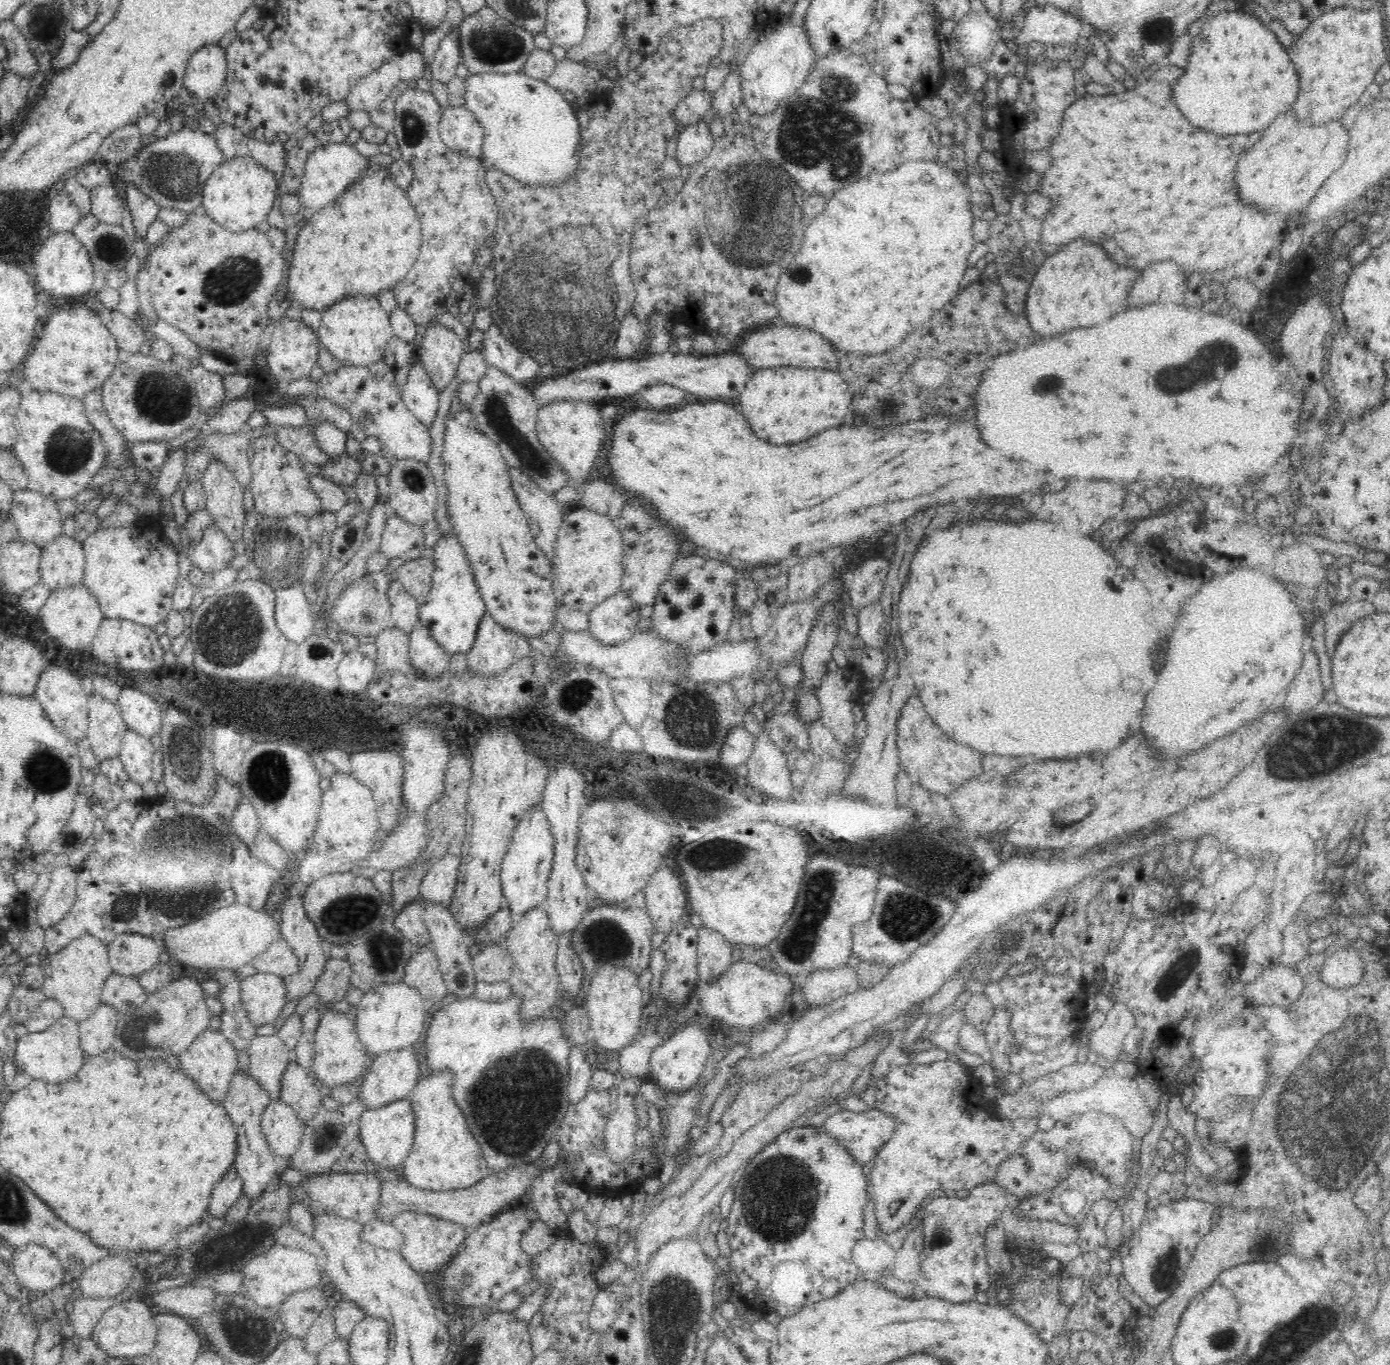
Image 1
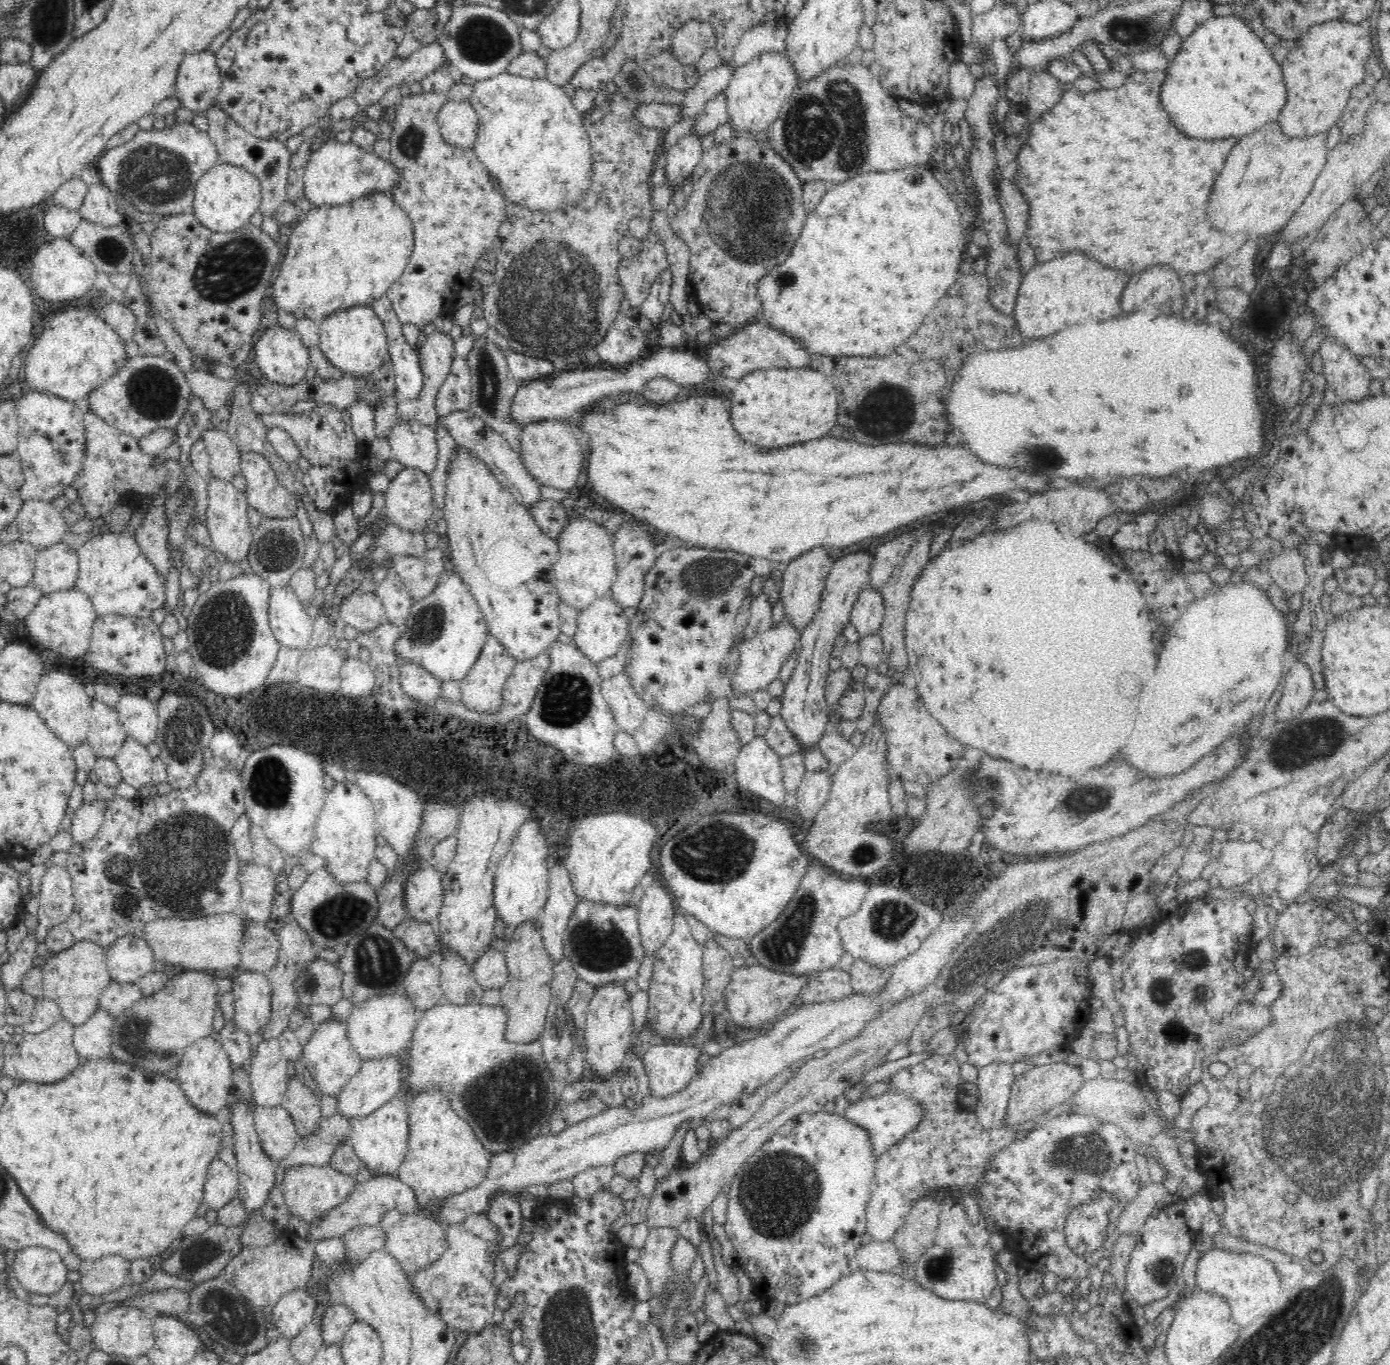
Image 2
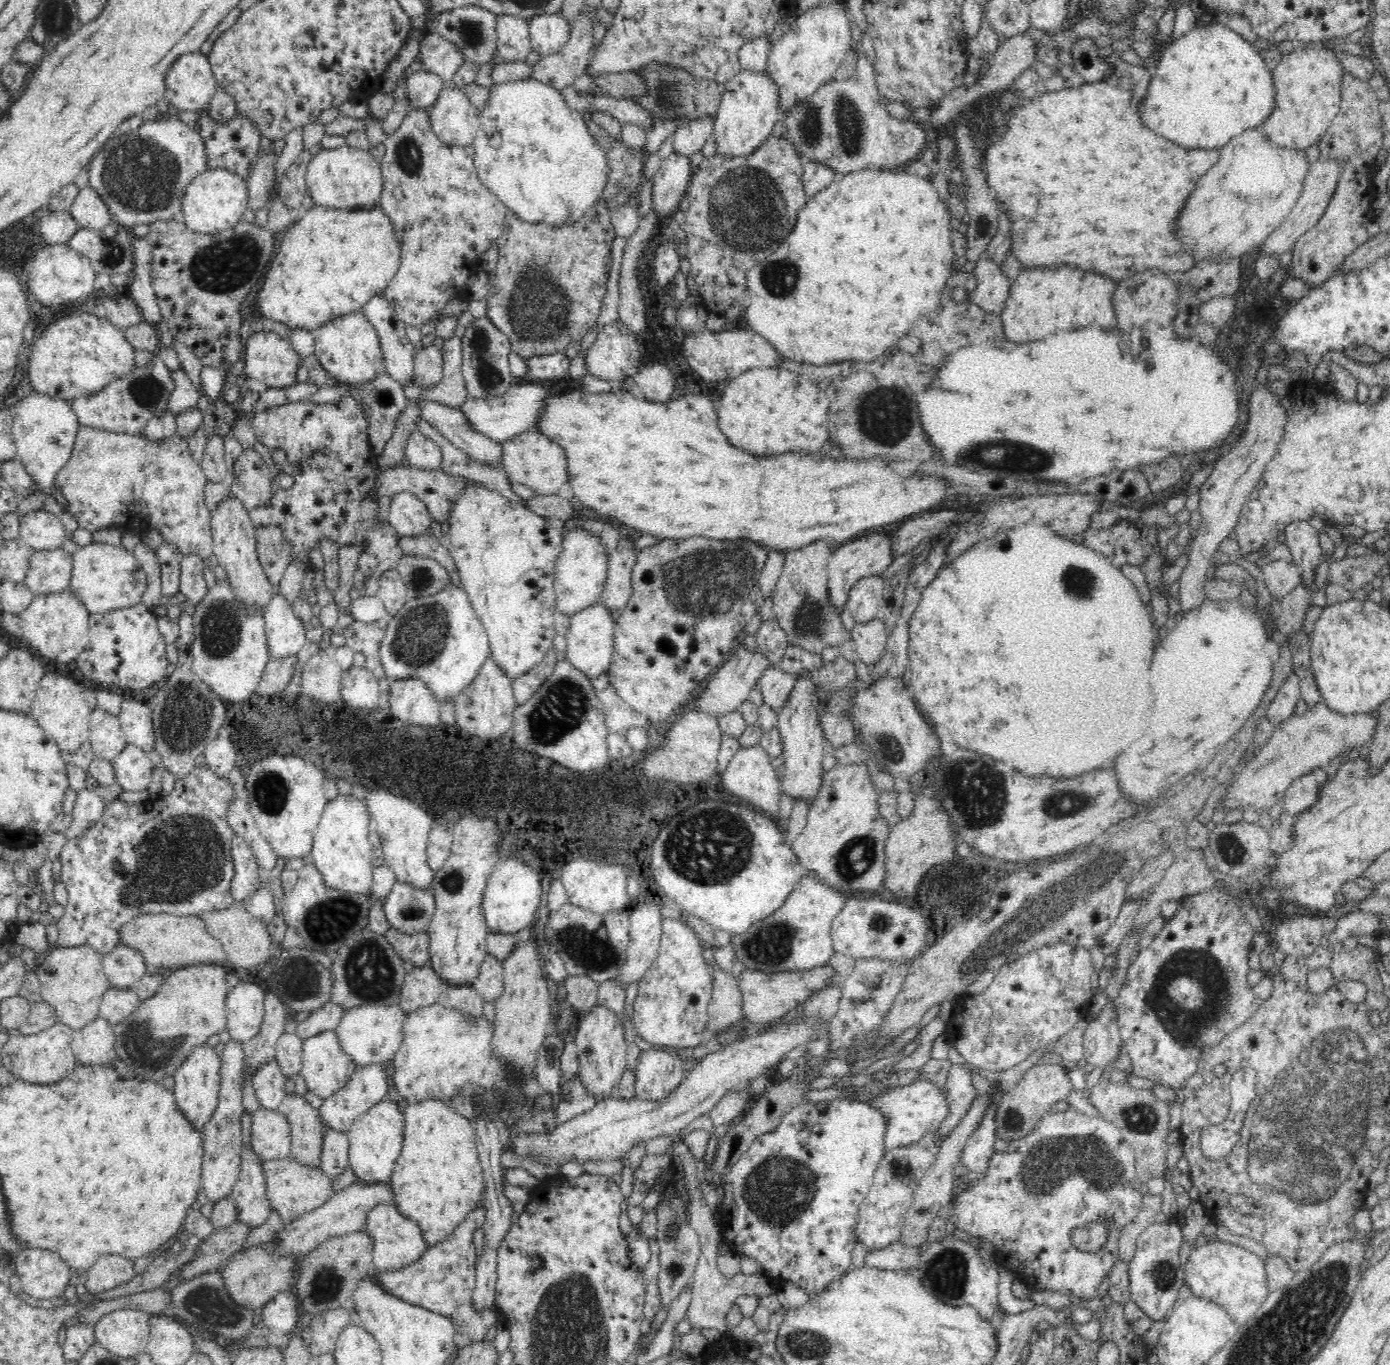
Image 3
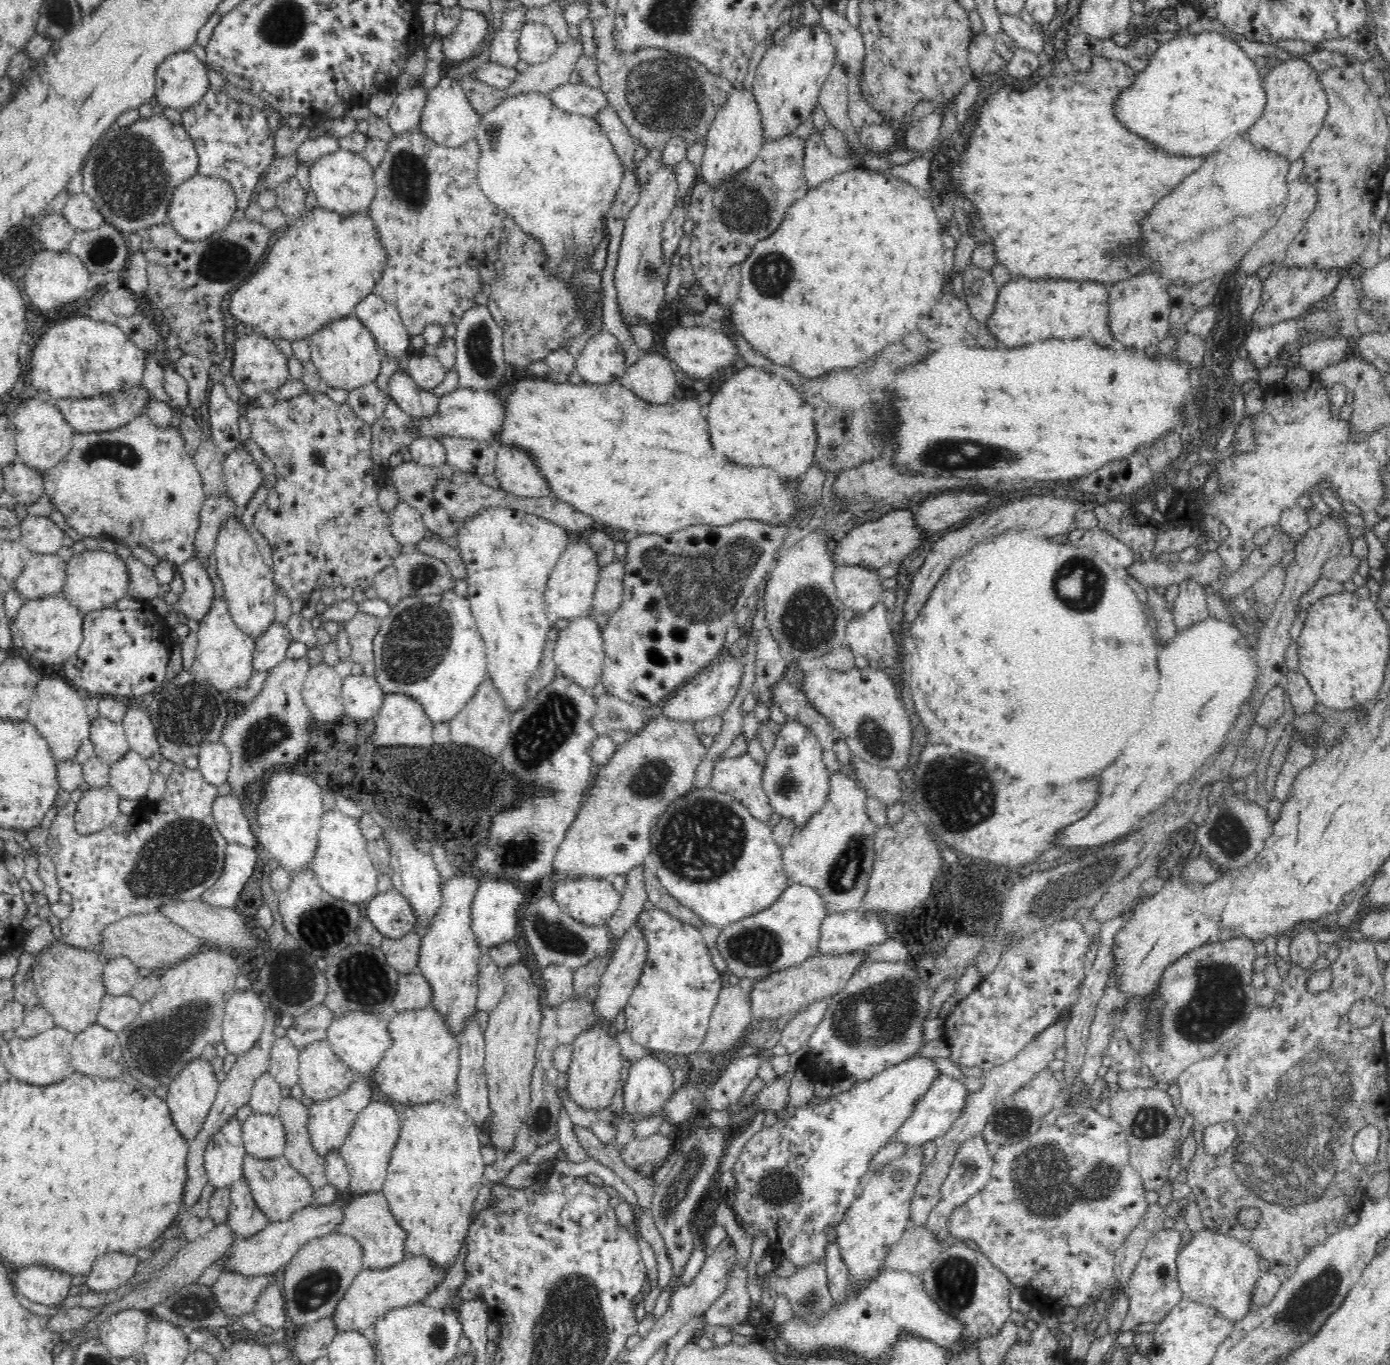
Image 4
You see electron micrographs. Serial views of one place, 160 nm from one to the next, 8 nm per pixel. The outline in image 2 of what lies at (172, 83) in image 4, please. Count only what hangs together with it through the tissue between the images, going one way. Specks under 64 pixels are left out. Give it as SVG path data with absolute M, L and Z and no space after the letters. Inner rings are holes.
M206 49L182 60L174 93L184 108L205 111L216 102L221 84L216 55Z

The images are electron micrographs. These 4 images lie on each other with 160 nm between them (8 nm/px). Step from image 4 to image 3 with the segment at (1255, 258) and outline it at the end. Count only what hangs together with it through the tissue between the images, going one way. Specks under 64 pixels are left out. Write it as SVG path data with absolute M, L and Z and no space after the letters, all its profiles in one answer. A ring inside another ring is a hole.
M1320 156L1319 159L1311 163L1308 168L1308 176L1306 176L1306 186L1304 192L1300 194L1296 206L1292 207L1290 214L1282 221L1282 226L1268 236L1268 240L1262 244L1260 256L1274 257L1283 254L1296 245L1296 242L1308 231L1318 224L1318 220L1324 214L1324 210L1328 206L1328 202L1332 200L1338 182L1332 182L1332 162L1336 160L1324 159Z

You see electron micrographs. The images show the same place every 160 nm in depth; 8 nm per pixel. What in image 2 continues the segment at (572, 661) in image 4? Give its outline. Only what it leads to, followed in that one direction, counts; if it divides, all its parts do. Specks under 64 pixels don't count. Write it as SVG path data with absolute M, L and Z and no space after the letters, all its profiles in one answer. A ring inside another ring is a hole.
M611 595L596 599L590 606L579 611L578 628L572 637L572 642L578 651L596 663L614 656L628 637L629 619L624 613L624 607L614 601Z

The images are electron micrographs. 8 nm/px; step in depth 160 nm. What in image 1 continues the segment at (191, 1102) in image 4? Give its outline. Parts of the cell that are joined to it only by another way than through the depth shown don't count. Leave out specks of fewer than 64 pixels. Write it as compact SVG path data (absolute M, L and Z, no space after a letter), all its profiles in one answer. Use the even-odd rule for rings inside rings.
M216 1024L198 1035L186 1049L177 1054L174 1061L178 1070L192 1077L198 1083L198 1088L216 1103L224 1102L231 1080L244 1066L243 1052L235 1048Z

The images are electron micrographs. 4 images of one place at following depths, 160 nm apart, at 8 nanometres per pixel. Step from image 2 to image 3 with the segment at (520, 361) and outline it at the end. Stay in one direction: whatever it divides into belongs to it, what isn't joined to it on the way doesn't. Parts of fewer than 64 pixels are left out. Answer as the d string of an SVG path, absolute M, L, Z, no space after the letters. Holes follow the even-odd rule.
M566 353L533 356L525 359L527 366L526 380L555 381L561 377L568 377L570 358Z

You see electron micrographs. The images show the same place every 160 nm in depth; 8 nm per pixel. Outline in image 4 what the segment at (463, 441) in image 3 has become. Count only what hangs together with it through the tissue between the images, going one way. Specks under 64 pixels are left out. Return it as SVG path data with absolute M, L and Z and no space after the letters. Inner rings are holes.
M400 368L391 377L386 391L387 395L392 397L392 401L400 406L400 410L407 412L411 417L428 418L428 416L434 416L436 410L438 410L438 397L433 394L433 391L419 388L409 376L409 373L402 372Z

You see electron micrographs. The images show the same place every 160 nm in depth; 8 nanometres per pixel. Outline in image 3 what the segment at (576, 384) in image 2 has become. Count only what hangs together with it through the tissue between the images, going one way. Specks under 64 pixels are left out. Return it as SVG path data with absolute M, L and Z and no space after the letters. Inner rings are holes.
M529 382L521 386L511 386L500 396L490 396L490 398L468 396L466 402L462 406L458 406L458 409L464 412L472 429L476 429L478 433L482 433L498 443L505 443L524 431L534 431L534 424L542 418L540 414L544 414L546 398L550 394L552 394L552 387L547 388Z

